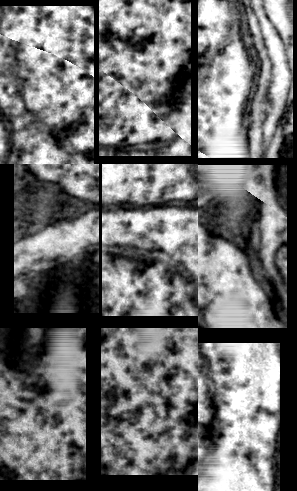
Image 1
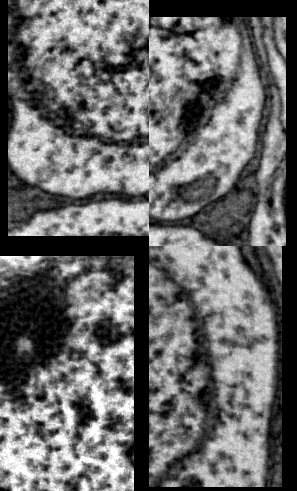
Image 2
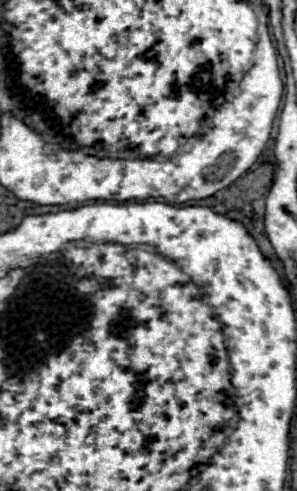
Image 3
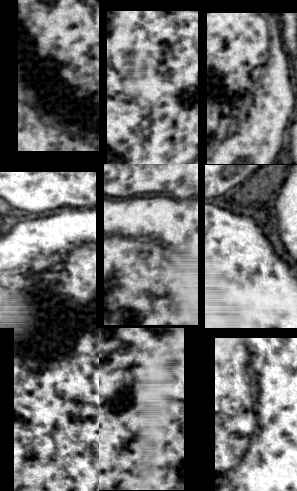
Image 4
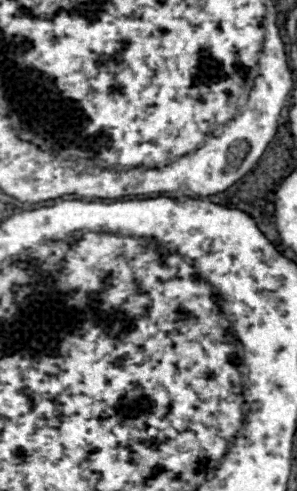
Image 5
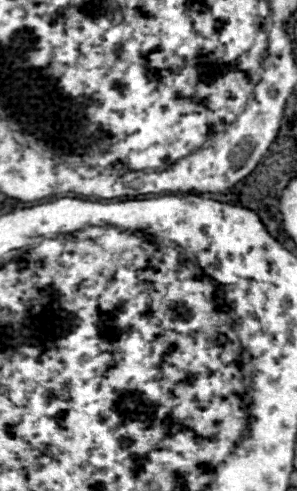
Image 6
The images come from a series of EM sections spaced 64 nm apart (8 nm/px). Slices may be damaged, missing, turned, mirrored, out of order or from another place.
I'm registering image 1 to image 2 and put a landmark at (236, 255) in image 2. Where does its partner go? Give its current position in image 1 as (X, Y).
(251, 268)

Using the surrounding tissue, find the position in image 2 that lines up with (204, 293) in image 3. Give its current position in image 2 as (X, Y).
(189, 288)

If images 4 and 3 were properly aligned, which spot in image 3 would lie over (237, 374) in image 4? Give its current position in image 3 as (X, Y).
(220, 363)

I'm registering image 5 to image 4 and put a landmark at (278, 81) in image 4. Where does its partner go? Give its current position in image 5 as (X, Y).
(270, 68)

